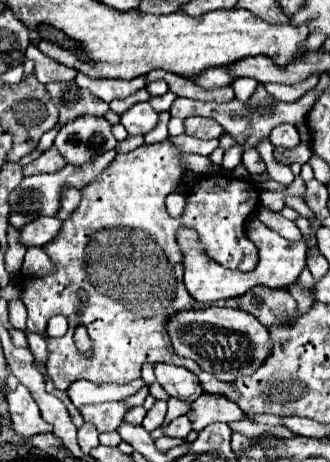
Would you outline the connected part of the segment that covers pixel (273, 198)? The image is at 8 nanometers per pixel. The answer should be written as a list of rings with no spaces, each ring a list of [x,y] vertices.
[[[263,192],[260,195],[261,204],[276,212],[285,207],[284,199],[284,195],[278,192]]]

